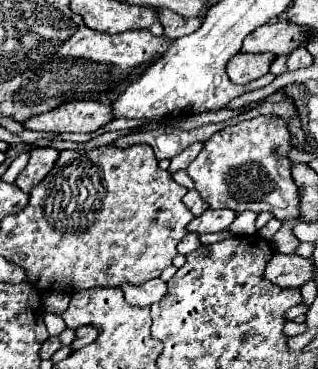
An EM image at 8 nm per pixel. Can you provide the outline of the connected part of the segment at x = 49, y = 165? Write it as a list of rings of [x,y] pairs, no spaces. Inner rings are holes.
[[[37,147],[31,151],[31,159],[29,165],[21,171],[21,175],[17,177],[17,187],[25,193],[29,193],[35,185],[39,185],[47,173],[53,169],[53,163],[57,161],[59,153],[55,149],[49,147]]]

